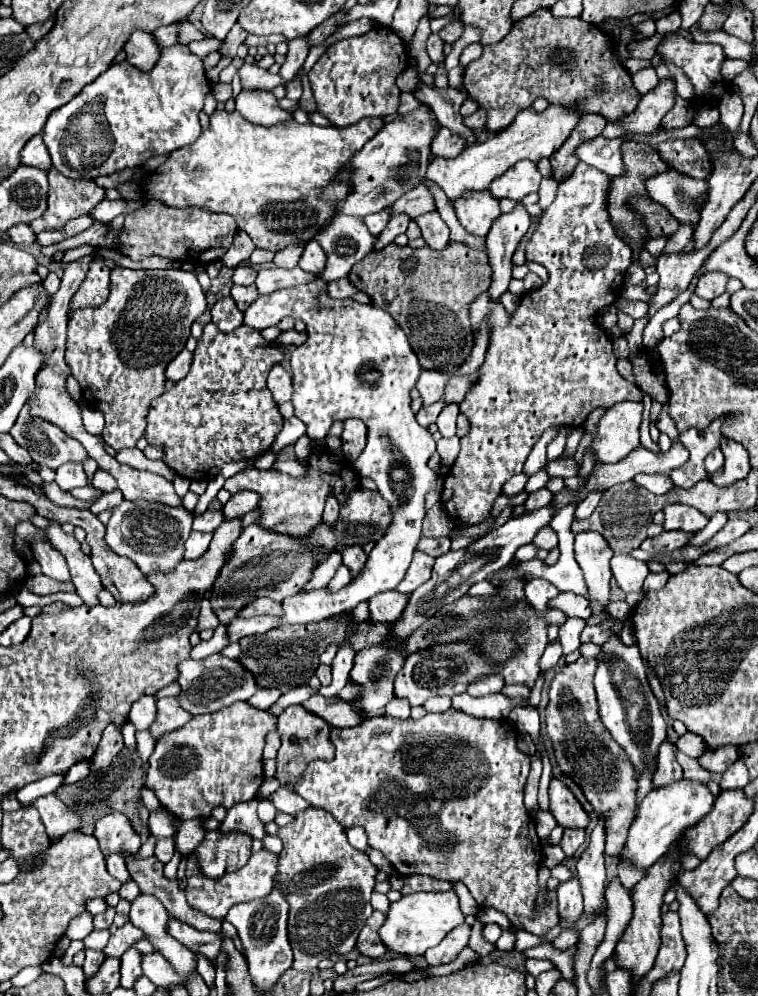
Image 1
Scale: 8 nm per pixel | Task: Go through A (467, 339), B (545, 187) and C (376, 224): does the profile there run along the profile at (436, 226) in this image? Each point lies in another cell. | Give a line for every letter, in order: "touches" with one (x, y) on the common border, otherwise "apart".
A: touches (436, 248)
B: apart
C: apart

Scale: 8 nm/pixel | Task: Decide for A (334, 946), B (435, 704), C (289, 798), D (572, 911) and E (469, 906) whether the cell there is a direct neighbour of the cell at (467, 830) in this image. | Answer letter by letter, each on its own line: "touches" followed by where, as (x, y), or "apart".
A: touches (331, 814)
B: touches (439, 712)
C: touches (303, 798)
D: touches (556, 906)
E: touches (469, 891)

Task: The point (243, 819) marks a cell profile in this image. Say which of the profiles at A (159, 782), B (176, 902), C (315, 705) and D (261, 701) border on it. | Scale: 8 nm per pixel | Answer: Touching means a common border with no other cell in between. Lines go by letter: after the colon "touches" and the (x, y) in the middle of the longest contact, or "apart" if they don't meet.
A: touches (242, 801)
B: apart
C: apart
D: apart

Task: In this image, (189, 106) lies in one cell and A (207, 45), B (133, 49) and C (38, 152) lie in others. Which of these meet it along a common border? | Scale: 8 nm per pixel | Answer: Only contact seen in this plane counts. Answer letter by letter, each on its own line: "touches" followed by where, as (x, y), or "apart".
A: touches (193, 53)
B: touches (140, 68)
C: touches (47, 148)

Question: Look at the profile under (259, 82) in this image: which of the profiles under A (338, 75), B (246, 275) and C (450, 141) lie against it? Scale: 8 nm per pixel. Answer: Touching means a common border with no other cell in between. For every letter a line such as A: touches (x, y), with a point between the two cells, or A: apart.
A: apart
B: apart
C: apart

